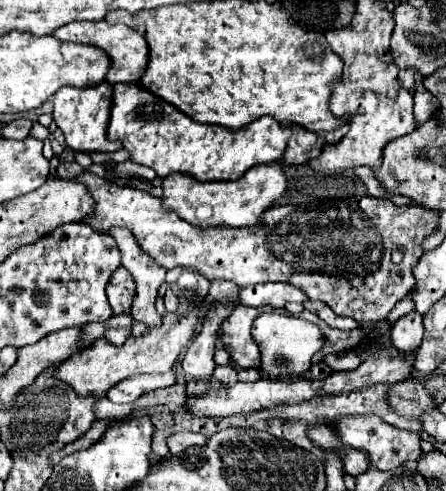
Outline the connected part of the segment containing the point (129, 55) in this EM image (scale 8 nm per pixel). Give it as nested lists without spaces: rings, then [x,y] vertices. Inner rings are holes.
[[[105,20],[101,22],[71,22],[69,26],[61,26],[61,30],[55,30],[53,36],[61,42],[77,42],[77,44],[91,44],[107,52],[111,60],[111,68],[107,72],[107,82],[117,84],[117,82],[135,82],[145,66],[147,66],[147,42],[139,32],[133,32],[125,24],[107,24]]]

